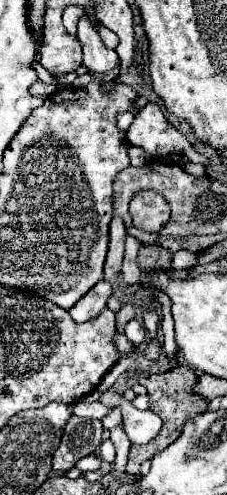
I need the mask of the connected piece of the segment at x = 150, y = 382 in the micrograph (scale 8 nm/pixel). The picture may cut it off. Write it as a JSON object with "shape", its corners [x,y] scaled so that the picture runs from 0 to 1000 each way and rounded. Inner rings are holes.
{"shape":[[[780,737],[771,745],[753,745],[753,749],[736,749],[736,754],[621,762],[612,774],[639,778],[648,790],[656,790],[648,798],[656,798],[656,810],[665,810],[665,830],[683,830],[700,842],[718,842],[718,867],[709,867],[700,879],[674,883],[648,899],[630,899],[630,903],[577,903],[577,907],[568,907],[559,956],[568,956],[577,968],[612,968],[612,960],[621,960],[621,956],[612,956],[612,939],[621,939],[621,931],[639,931],[639,927],[674,927],[683,915],[718,911],[718,903],[736,903],[744,895],[762,895],[762,891],[789,883],[806,855],[815,855],[824,846],[859,842],[868,834],[912,830],[912,814],[921,814],[912,806],[894,806],[894,802],[877,802],[877,798],[859,798],[859,794],[841,790],[841,782],[868,774],[868,758],[859,758],[859,749],[850,749],[841,741]]]}

